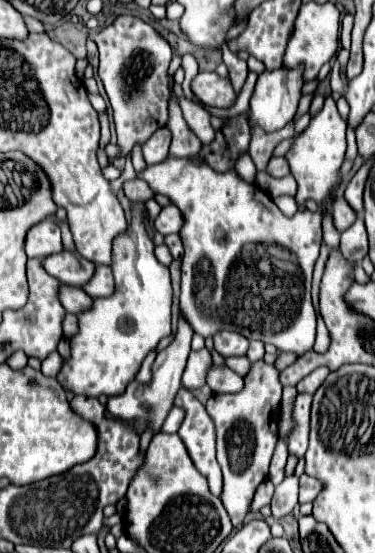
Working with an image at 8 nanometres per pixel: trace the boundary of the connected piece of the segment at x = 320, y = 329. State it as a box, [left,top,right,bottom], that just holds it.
[313,318,329,353]

